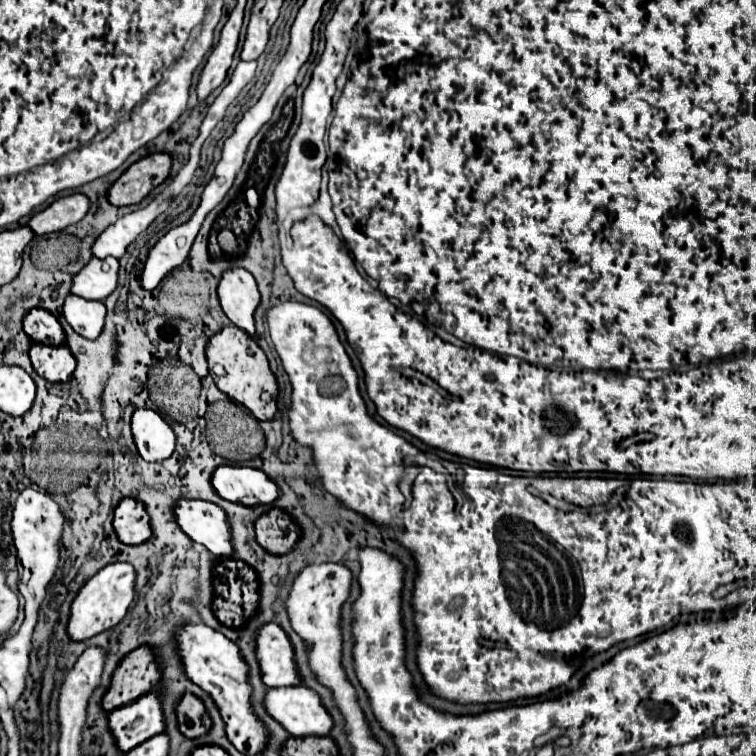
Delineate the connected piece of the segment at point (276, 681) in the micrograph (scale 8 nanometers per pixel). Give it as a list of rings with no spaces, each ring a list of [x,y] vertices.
[[[267,622],[259,626],[255,634],[255,656],[265,686],[303,684],[293,662],[293,646],[279,624]]]

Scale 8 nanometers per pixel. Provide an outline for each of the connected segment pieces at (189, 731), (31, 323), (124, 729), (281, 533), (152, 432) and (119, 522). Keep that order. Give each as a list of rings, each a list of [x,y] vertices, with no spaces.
[[[191,692],[181,696],[181,700],[177,702],[177,708],[175,708],[175,714],[177,714],[179,732],[185,738],[199,738],[209,732],[211,718],[209,718],[203,702],[197,696],[193,696]]]
[[[33,308],[27,312],[27,316],[23,318],[23,330],[33,342],[49,344],[49,346],[65,344],[65,332],[59,320],[43,308]]]
[[[149,692],[139,700],[121,706],[109,714],[109,730],[119,752],[129,752],[141,742],[163,732],[163,712],[157,692]]]
[[[269,508],[255,522],[255,540],[263,550],[269,550],[277,556],[291,552],[299,536],[299,526],[291,520],[291,516],[285,510],[279,508]]]
[[[135,410],[131,416],[131,434],[139,456],[147,462],[161,462],[175,450],[173,428],[155,410]]]
[[[123,498],[115,508],[113,530],[123,544],[143,544],[149,540],[149,516],[145,514],[145,506],[135,502],[133,498]]]

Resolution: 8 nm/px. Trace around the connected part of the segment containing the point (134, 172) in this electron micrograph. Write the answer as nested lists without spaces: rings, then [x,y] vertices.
[[[151,154],[131,164],[107,190],[107,200],[113,206],[139,204],[153,188],[157,188],[171,168],[169,154]]]

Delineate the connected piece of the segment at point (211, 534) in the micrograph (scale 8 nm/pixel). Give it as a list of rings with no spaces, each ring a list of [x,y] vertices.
[[[177,500],[173,520],[193,542],[203,544],[215,556],[233,556],[229,544],[229,522],[219,506],[203,500]]]

